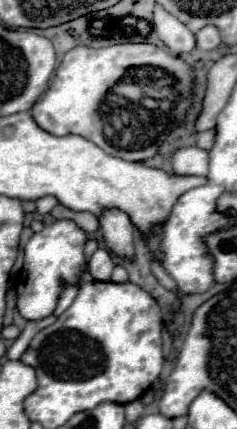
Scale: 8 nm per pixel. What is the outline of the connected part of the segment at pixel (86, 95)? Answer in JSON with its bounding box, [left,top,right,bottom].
[32,42,196,162]

